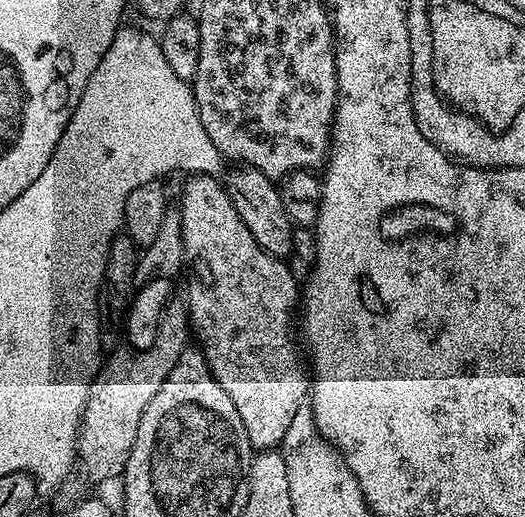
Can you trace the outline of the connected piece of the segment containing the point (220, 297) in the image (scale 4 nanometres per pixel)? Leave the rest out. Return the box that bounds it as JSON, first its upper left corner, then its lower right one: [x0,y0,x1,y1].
[179,176,311,451]

